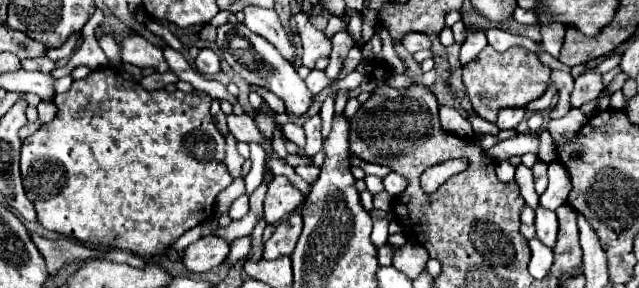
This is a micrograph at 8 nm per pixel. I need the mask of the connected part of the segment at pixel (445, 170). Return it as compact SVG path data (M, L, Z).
M460 158L460 160L446 160L442 164L436 164L432 168L428 168L420 182L422 182L422 190L424 194L434 194L450 176L454 174L460 174L468 168L468 160L466 158Z

